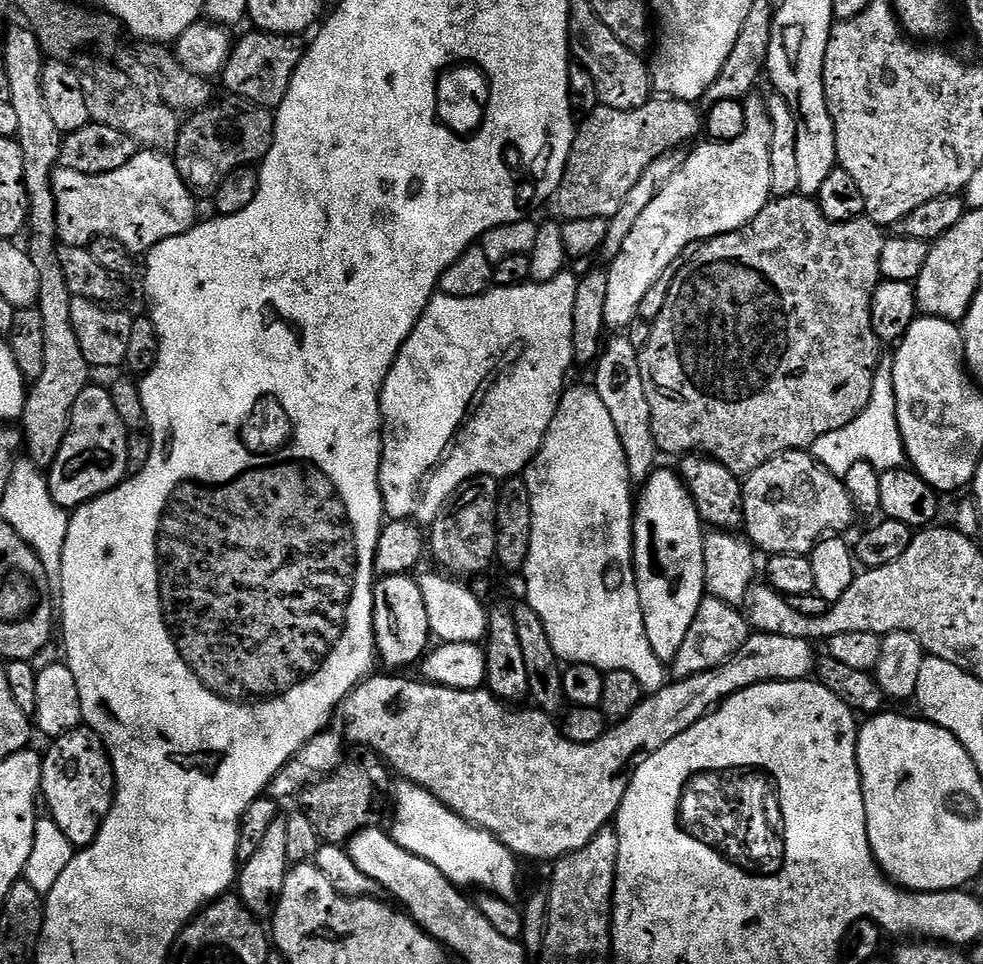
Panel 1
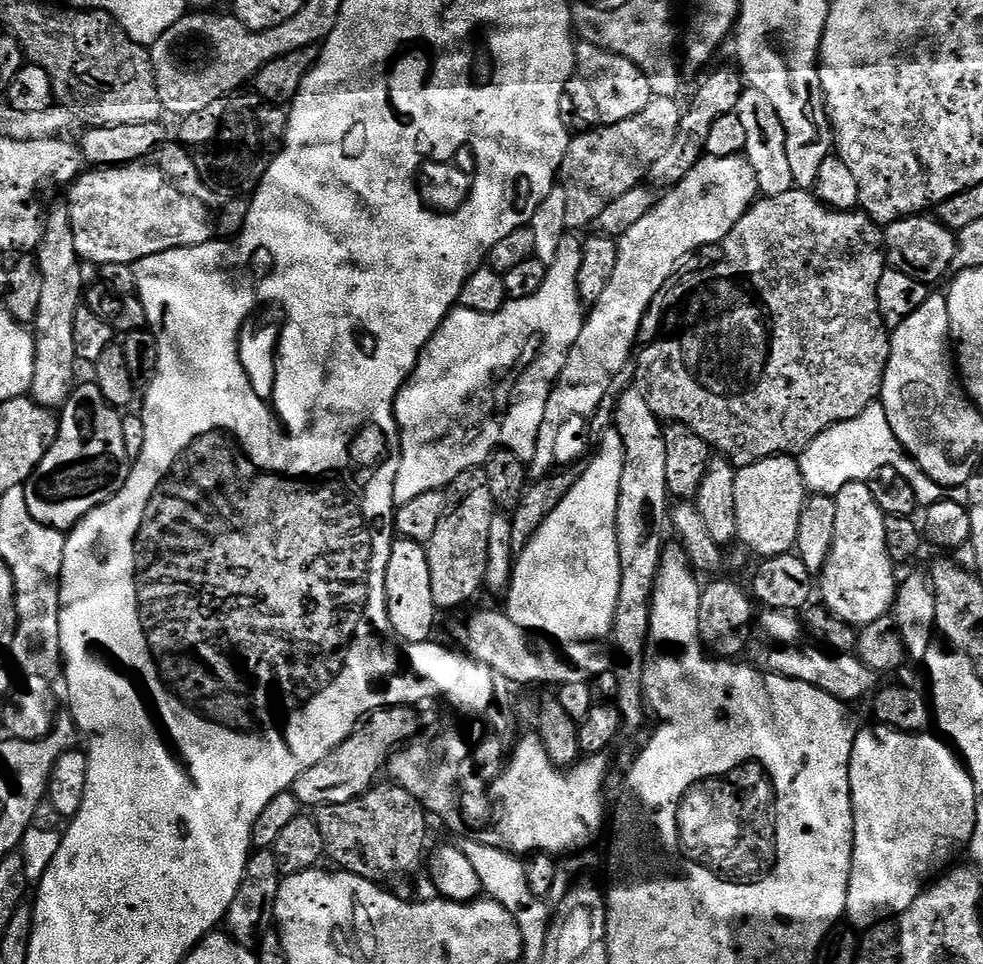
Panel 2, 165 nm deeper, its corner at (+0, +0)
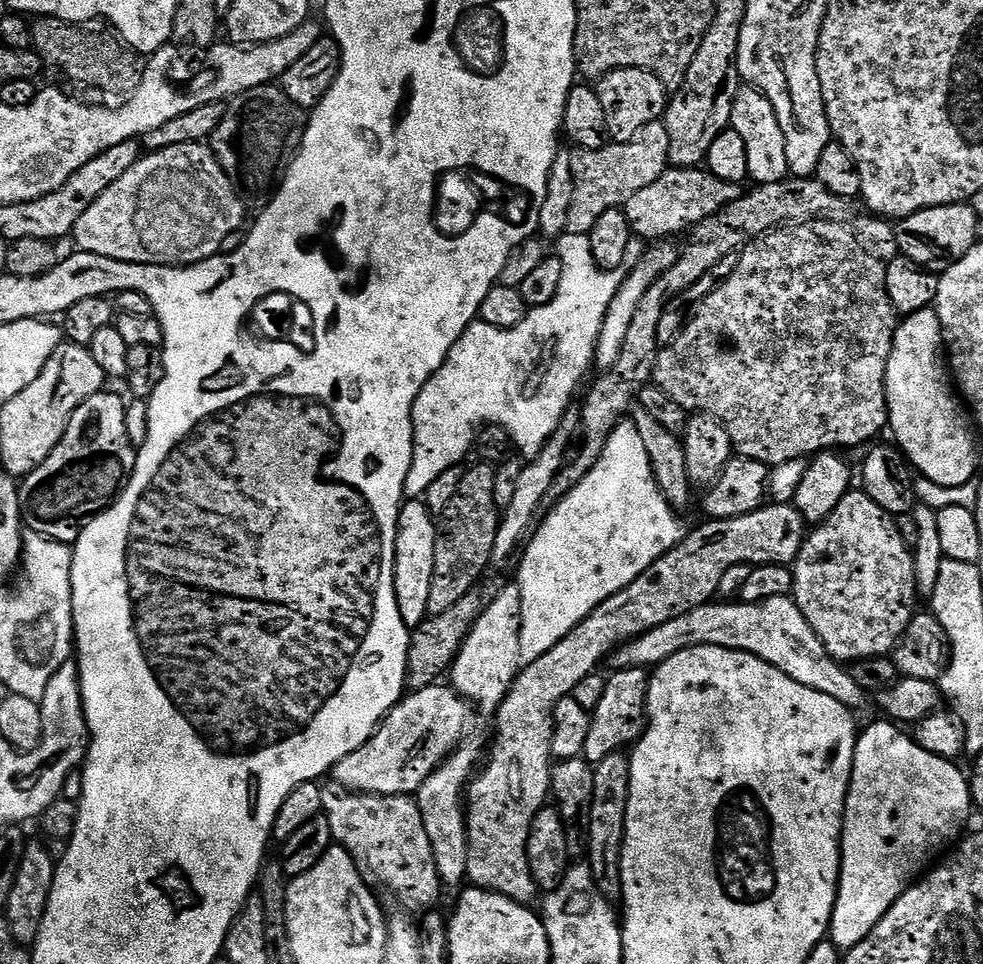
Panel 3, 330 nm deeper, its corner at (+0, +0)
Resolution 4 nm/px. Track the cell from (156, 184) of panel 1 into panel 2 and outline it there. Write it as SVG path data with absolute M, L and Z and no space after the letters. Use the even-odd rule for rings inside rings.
M176 142L157 148L133 164L85 171L67 192L68 213L74 226L74 246L81 261L89 265L99 266L106 262L133 265L142 258L150 258L150 254L198 246L217 235L218 204L212 201L213 189L198 174L189 149Z

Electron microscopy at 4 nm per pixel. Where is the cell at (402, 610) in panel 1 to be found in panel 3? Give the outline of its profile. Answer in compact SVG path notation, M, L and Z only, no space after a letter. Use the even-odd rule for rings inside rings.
M412 498L400 509L396 523L396 561L394 562L394 594L398 614L408 629L414 629L429 617L430 578L434 578L434 546L438 531L431 510L419 499Z

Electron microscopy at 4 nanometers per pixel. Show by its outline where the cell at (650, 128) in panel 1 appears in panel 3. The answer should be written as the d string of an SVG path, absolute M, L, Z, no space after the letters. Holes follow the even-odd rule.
M663 122L642 126L630 142L609 142L598 150L580 150L572 157L574 174L574 199L570 202L570 218L566 218L567 232L588 235L588 231L606 214L606 210L623 208L625 202L634 198L638 190L650 186L670 165L670 134L666 134Z

